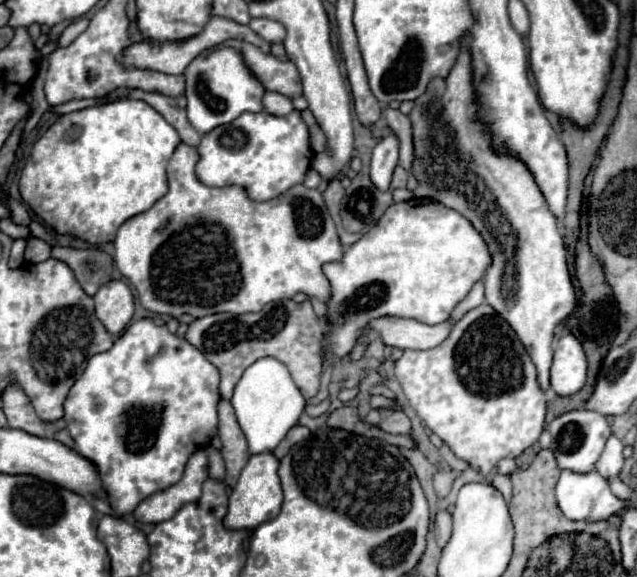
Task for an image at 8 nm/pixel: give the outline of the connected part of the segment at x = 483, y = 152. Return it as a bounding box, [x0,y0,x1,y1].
[409,46,577,390]

